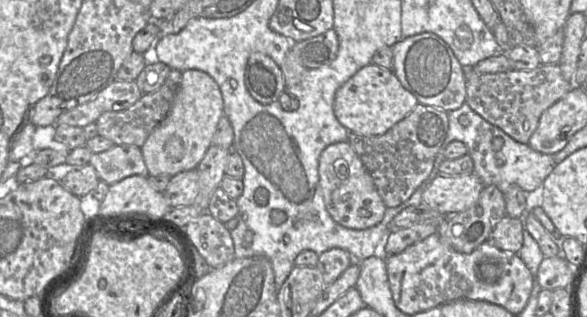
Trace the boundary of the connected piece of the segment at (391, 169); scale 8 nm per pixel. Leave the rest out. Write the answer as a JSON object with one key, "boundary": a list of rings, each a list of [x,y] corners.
{"boundary":[[[418,103],[411,113],[382,135],[363,136],[348,131],[349,143],[371,175],[387,208],[408,200],[428,178],[448,127],[447,111]]]}

